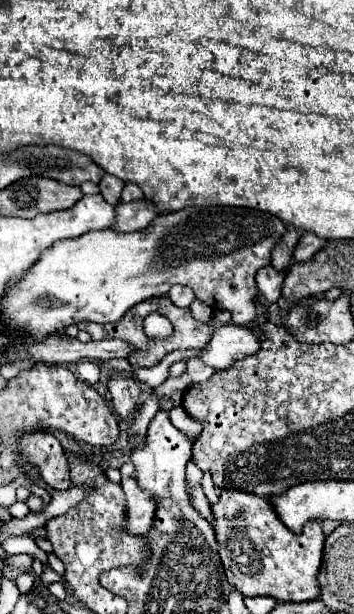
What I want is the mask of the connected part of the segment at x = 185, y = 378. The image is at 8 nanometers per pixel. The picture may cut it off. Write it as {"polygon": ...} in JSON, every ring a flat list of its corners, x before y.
{"polygon":[[192,358,192,360,188,360,188,368,186,368,186,372,178,378,180,382,176,384,176,390,184,390,184,384,190,386,190,382,192,382,192,384,206,382,206,380,210,380,216,372,218,372,216,368,204,364,200,358]]}

